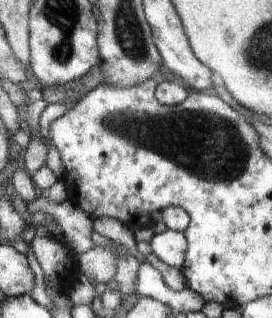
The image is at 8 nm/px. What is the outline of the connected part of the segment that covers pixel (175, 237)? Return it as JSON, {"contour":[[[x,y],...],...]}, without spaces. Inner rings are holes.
{"contour":[[[166,229],[154,234],[150,241],[152,255],[173,268],[180,268],[185,260],[187,240],[184,232]]]}

